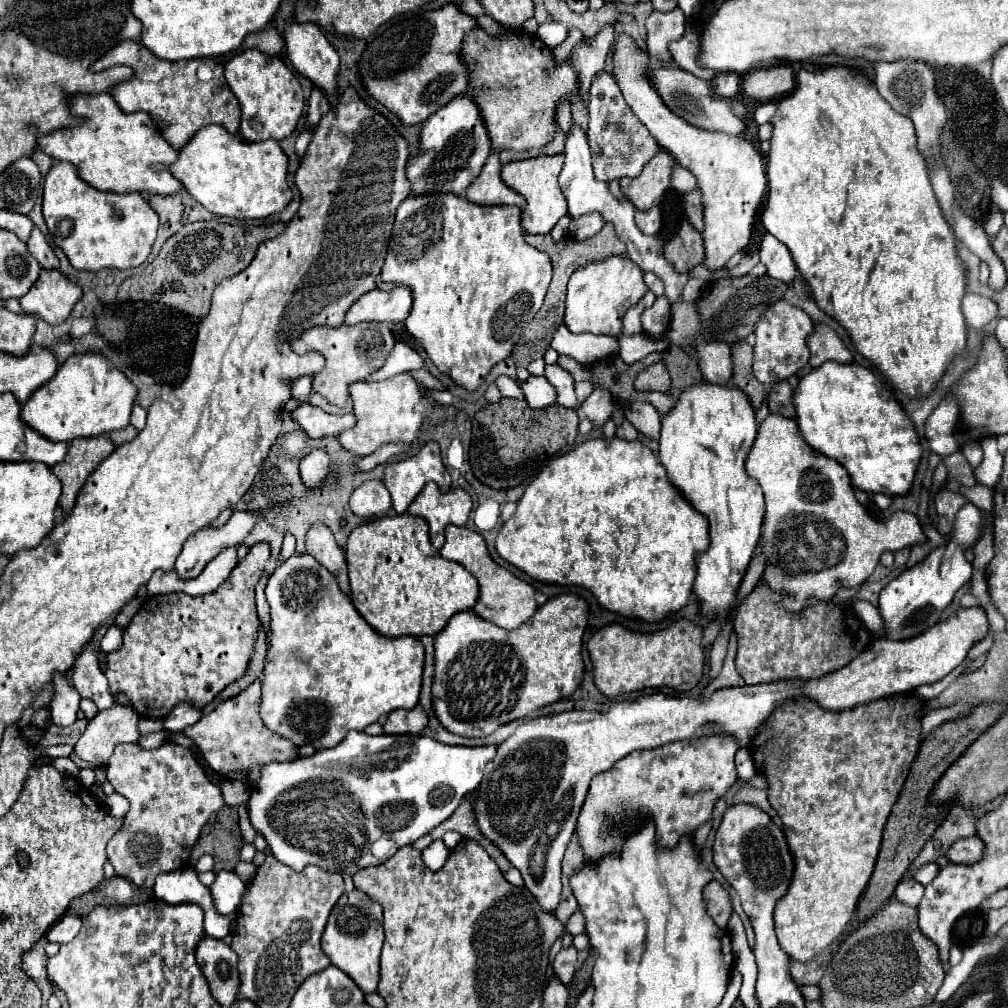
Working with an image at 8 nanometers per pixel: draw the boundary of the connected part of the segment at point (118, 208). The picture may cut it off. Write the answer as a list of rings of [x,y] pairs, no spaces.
[[[59,161],[45,175],[43,183],[43,217],[57,247],[63,249],[69,263],[79,271],[99,269],[133,269],[147,261],[159,217],[141,193],[107,193],[87,185],[71,163]]]

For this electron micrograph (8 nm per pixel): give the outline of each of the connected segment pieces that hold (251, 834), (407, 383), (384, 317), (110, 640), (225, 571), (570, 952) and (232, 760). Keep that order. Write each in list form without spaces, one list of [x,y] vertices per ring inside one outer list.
[[[241,803],[238,805],[239,814],[239,826],[241,827],[241,833],[245,843],[253,843],[256,831],[250,823],[247,805],[246,803]]]
[[[411,371],[397,373],[391,379],[379,381],[379,383],[365,383],[357,381],[349,387],[351,399],[353,399],[353,413],[357,415],[357,425],[353,429],[347,429],[339,435],[339,441],[345,449],[355,453],[357,457],[371,455],[375,449],[379,449],[385,443],[403,441],[411,443],[417,439],[417,431],[421,423],[425,421],[425,413],[417,413],[415,405],[435,401],[429,395],[429,389],[417,383],[411,375]]]
[[[397,285],[393,291],[369,291],[361,299],[357,299],[347,317],[347,325],[357,325],[363,321],[387,321],[387,323],[403,323],[411,313],[411,289]]]
[[[111,625],[111,627],[107,627],[107,633],[103,635],[103,639],[101,639],[101,651],[105,651],[105,653],[109,653],[109,651],[117,651],[117,649],[121,648],[123,645],[123,627],[119,627],[119,625]]]
[[[225,549],[221,551],[217,557],[213,557],[205,569],[201,571],[199,577],[195,579],[187,579],[181,581],[179,591],[189,593],[189,595],[205,595],[205,593],[213,593],[215,589],[221,587],[221,583],[229,577],[229,573],[233,571],[233,567],[237,565],[237,549]]]
[[[573,945],[567,947],[567,949],[561,949],[557,953],[557,957],[555,957],[555,963],[553,963],[553,975],[561,983],[569,985],[571,977],[573,977],[573,965],[575,965],[575,961],[577,961],[577,949]]]
[[[255,681],[237,697],[221,701],[209,715],[201,717],[195,725],[183,729],[183,735],[187,735],[199,747],[213,771],[225,775],[227,779],[237,779],[249,787],[259,783],[259,775],[265,765],[287,763],[301,757],[297,745],[269,731],[259,719],[259,699],[261,681]]]

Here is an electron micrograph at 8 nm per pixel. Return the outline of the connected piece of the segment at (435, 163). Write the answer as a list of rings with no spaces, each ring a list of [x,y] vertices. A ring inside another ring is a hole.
[[[471,93],[459,95],[423,123],[419,141],[421,155],[413,157],[407,165],[407,179],[411,181],[415,195],[437,193],[437,191],[441,193],[451,191],[455,195],[465,195],[471,181],[481,173],[491,153],[491,139],[483,123],[481,111],[473,101],[475,99]]]

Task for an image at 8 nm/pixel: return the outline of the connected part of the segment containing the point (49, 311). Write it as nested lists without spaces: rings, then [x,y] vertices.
[[[43,269],[35,285],[29,289],[27,295],[19,299],[25,313],[37,315],[49,325],[63,323],[73,305],[81,299],[81,287],[71,283],[61,271],[57,269]]]

